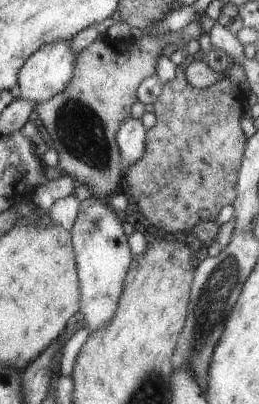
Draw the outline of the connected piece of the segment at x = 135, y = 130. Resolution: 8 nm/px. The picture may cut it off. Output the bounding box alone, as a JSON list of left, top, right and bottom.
[118,120,144,168]

